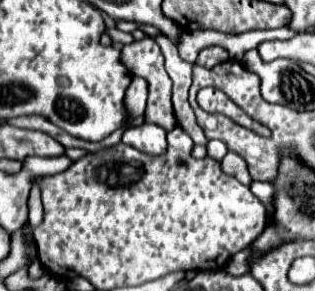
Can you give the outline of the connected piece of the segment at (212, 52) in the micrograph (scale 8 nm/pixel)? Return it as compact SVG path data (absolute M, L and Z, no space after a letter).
M207 46L207 48L203 48L199 52L195 64L203 66L203 68L213 68L213 66L225 62L225 60L229 60L229 54L227 54L225 48L221 48L221 46Z

